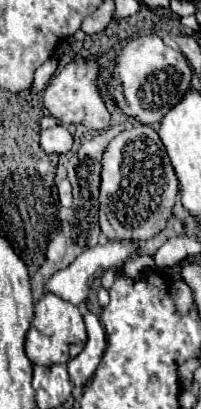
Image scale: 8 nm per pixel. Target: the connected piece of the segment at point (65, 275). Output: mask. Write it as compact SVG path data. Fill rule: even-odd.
M110 239L110 241L104 243L104 245L98 243L98 245L88 247L86 251L82 251L70 267L66 267L66 269L54 273L54 275L48 279L46 289L52 291L52 293L56 293L56 295L60 295L64 301L70 301L70 303L80 305L80 303L86 301L86 297L88 297L88 289L90 289L94 277L102 277L102 273L104 273L106 269L112 269L112 267L120 269L126 261L130 261L130 259L136 257L136 255L140 255L140 247L138 247L136 241Z

